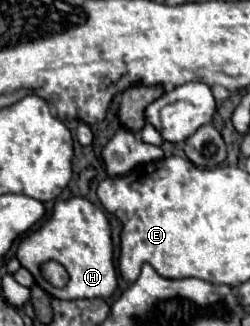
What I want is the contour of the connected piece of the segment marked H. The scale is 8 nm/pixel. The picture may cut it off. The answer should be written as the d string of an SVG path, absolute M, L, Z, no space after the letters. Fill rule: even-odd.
M70 198L64 202L56 202L52 216L48 222L26 236L16 252L20 264L30 270L36 284L42 286L50 296L60 300L78 300L78 298L104 298L108 300L118 286L116 268L112 262L112 238L110 238L110 224L104 212L88 202L86 198ZM44 262L58 262L66 268L70 280L64 288L54 288L42 274L40 266Z

